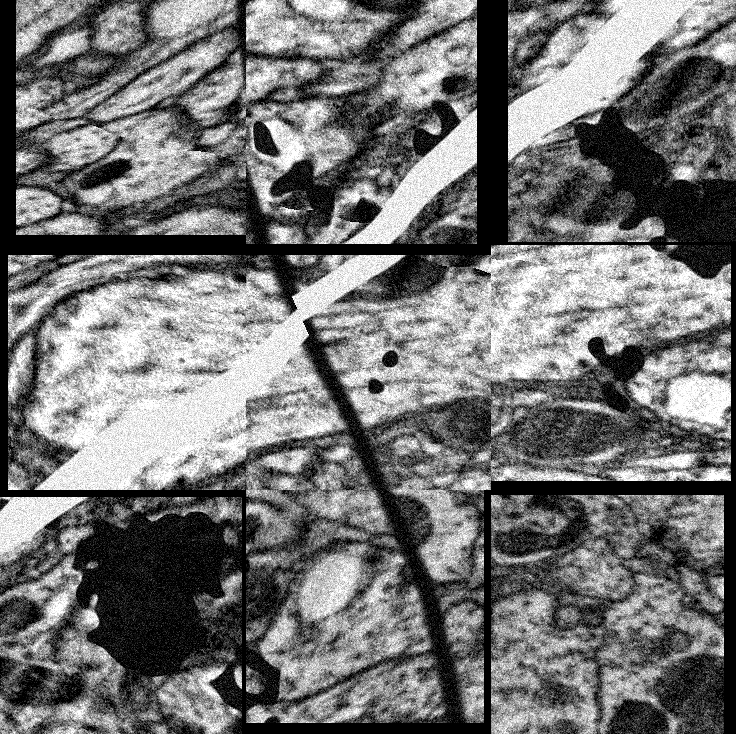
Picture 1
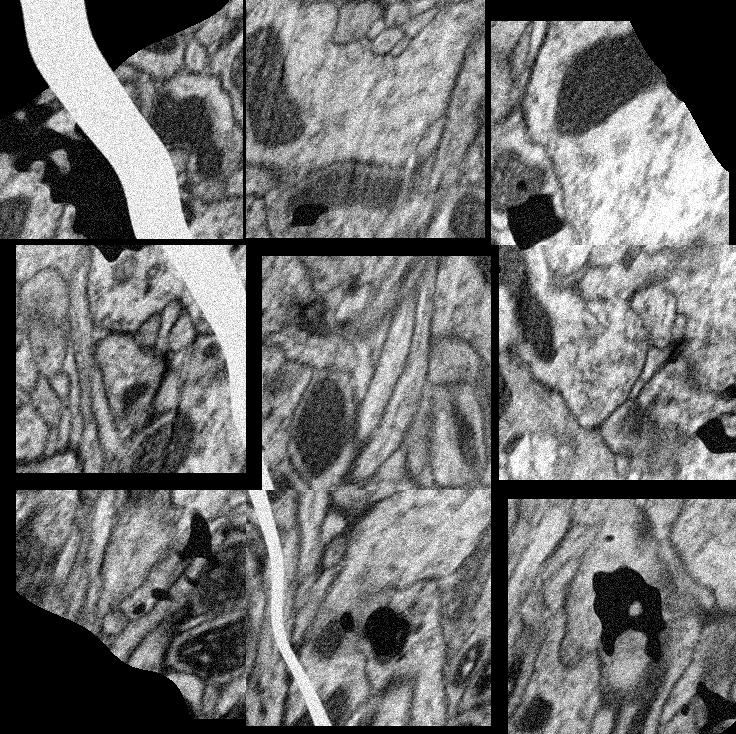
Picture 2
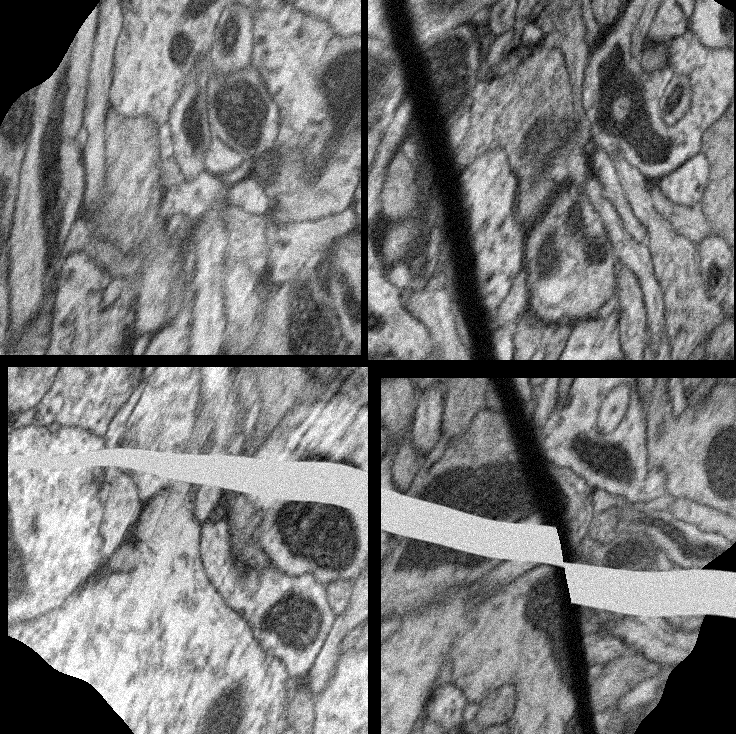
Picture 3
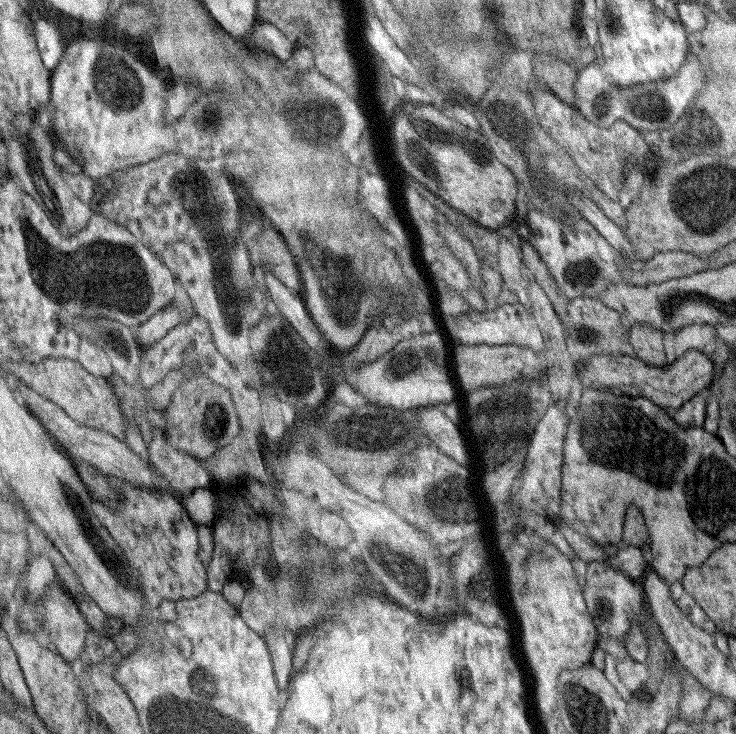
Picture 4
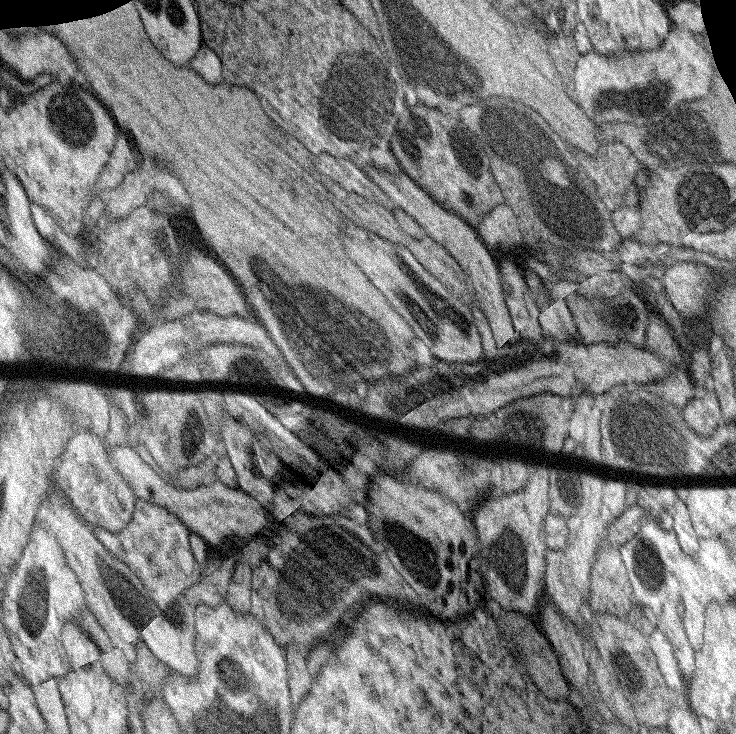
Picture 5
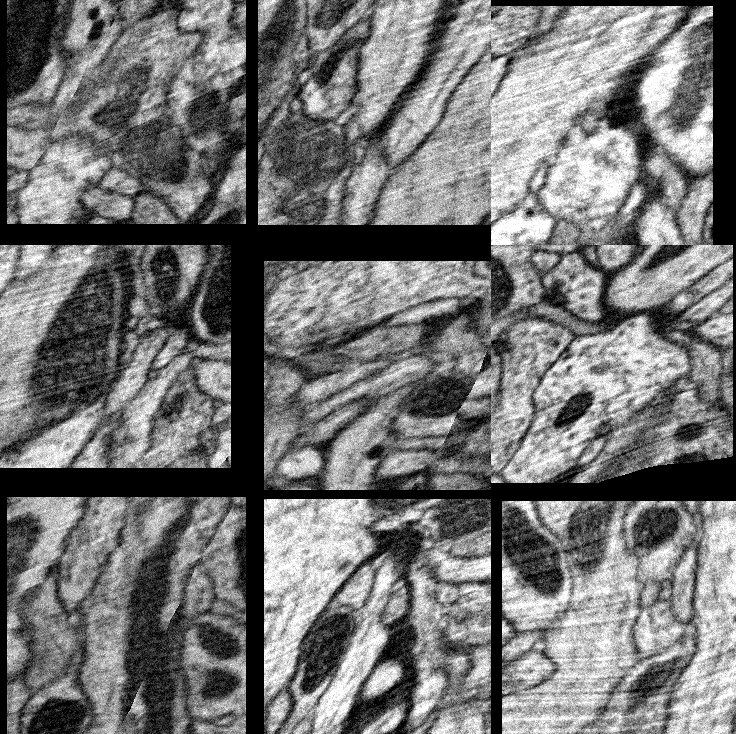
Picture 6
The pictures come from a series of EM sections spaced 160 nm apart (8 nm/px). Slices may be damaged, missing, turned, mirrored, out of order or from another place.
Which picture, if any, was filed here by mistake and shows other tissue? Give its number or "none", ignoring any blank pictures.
1

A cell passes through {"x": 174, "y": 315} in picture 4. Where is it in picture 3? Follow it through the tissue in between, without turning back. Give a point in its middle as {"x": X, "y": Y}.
{"x": 222, "y": 157}

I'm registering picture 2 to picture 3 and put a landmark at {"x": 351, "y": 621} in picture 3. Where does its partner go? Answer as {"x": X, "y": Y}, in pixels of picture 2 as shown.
{"x": 461, "y": 122}

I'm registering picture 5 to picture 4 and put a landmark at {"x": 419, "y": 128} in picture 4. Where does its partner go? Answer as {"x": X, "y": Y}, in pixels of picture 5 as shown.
{"x": 421, "y": 132}

